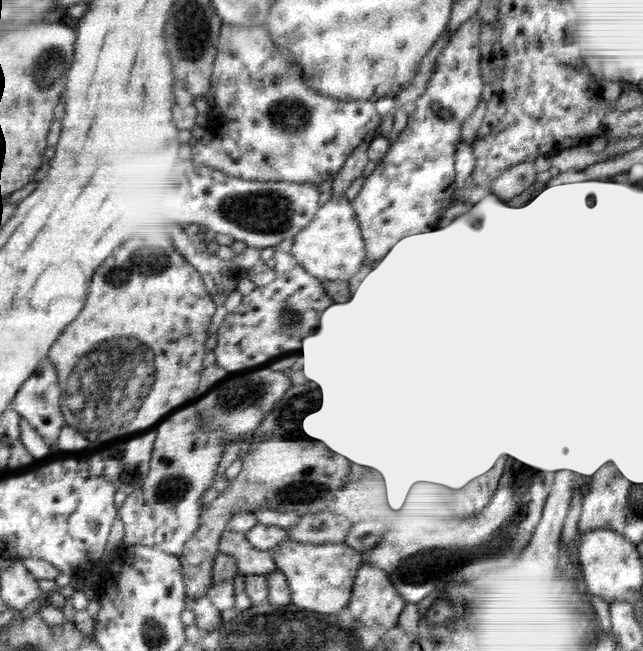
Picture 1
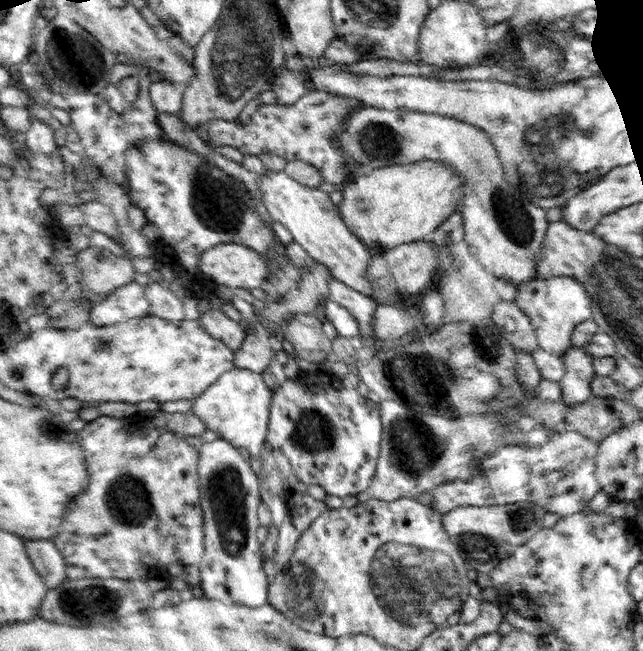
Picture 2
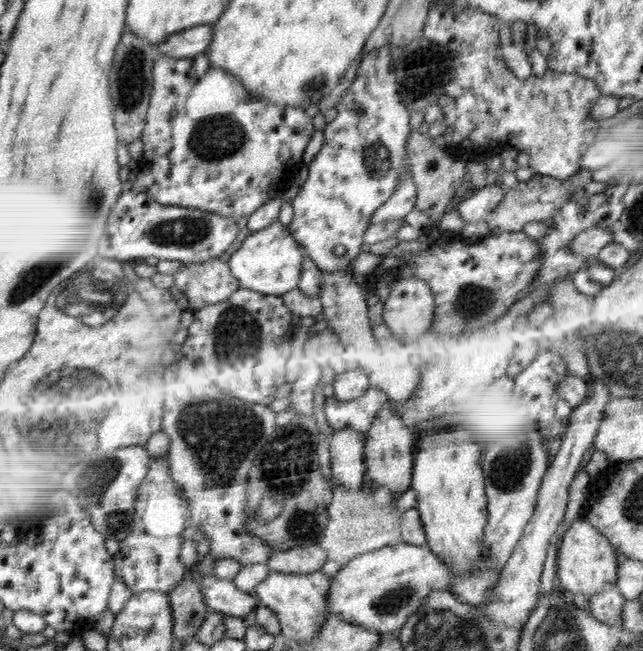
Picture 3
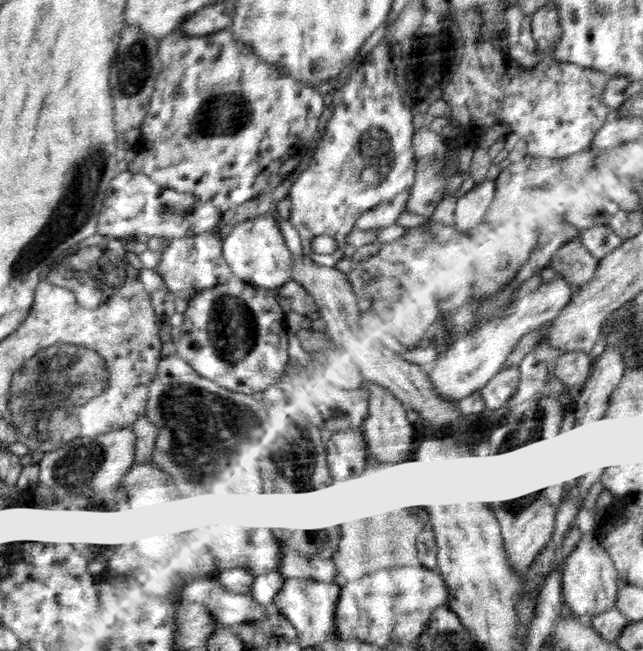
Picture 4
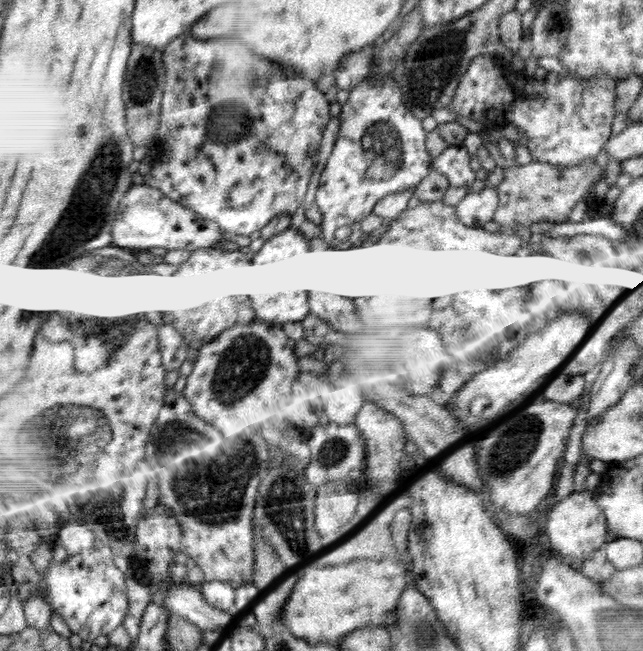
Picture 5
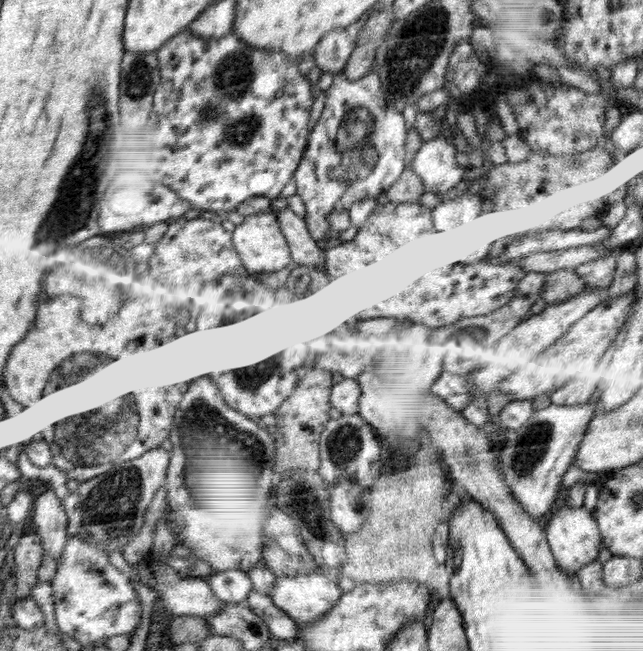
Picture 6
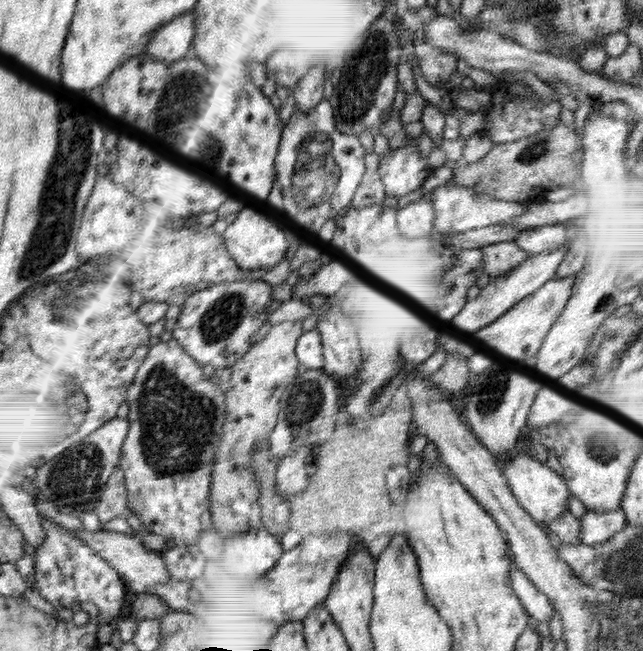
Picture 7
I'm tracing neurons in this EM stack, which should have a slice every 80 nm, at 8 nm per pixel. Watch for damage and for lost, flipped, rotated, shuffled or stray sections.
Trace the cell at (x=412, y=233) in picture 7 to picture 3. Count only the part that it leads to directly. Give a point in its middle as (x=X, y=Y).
(x=473, y=209)

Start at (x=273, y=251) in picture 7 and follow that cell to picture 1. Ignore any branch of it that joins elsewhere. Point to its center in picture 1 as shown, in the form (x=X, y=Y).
(x=333, y=248)

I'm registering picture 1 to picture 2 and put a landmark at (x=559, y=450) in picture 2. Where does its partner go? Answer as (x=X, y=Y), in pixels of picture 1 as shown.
(x=180, y=514)

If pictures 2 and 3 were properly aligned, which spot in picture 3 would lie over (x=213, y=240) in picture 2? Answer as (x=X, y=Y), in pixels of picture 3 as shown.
(x=440, y=290)

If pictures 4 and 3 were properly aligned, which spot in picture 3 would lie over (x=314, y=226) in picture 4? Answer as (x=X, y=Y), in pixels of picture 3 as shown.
(x=322, y=233)

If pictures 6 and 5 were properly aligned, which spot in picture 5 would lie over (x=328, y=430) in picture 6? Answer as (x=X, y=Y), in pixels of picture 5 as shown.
(x=318, y=440)

